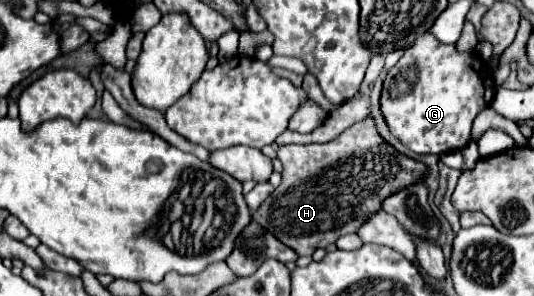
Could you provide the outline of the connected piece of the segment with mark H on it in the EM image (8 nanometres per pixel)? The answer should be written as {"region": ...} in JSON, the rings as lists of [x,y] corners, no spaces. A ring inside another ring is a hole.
{"region":[[[372,115],[354,123],[330,143],[284,145],[278,149],[278,159],[284,167],[282,183],[252,217],[298,255],[312,255],[318,247],[336,243],[344,235],[358,233],[358,229],[380,211],[386,197],[402,191],[414,181],[422,181],[428,171],[422,163],[416,163],[386,143]]]}

